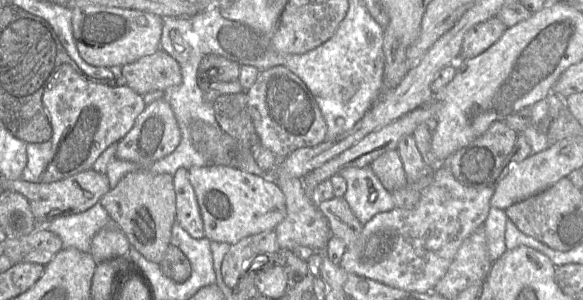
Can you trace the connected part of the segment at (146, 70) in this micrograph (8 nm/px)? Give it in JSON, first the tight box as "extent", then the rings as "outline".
{"extent":[121,49,182,95],"outline":[[[161,49],[126,64],[121,69],[126,86],[139,95],[157,90],[166,91],[182,82],[179,63]]]}

